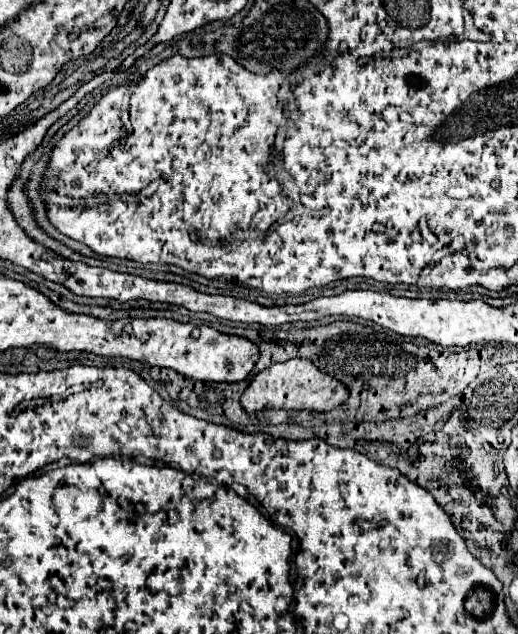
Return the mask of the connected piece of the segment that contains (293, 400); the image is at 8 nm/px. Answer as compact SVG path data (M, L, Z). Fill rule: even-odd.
M291 358L287 362L273 364L271 368L261 370L255 374L241 396L241 406L245 412L259 412L259 410L271 410L271 408L281 408L281 410L333 410L339 404L347 400L349 392L341 382L331 378L329 374L317 370L309 360L301 358Z

